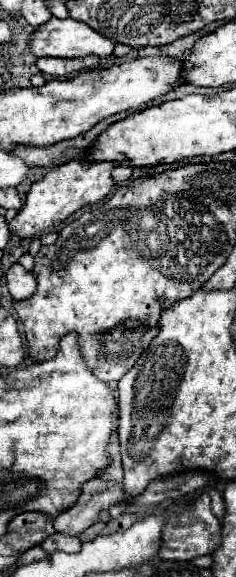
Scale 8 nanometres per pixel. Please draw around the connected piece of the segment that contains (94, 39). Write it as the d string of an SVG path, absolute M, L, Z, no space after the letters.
M51 17L47 23L43 23L41 27L37 27L33 31L33 35L29 39L29 47L35 57L87 57L93 53L99 57L109 57L113 53L115 45L85 23L79 23L71 17L67 17L67 19Z

